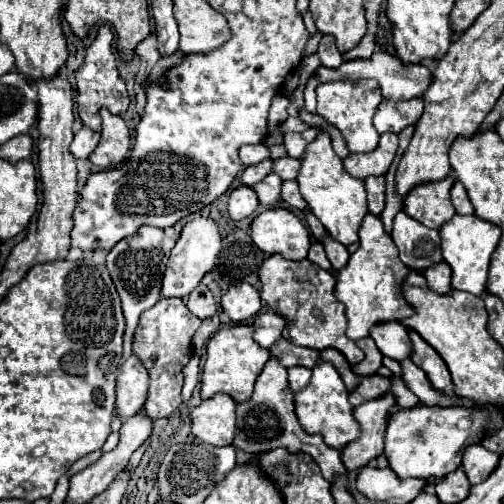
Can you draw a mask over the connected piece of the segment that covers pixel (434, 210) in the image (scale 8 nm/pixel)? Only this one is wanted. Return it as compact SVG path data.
M446 177L442 181L418 185L404 199L404 211L430 229L440 229L446 221L450 221L456 211L450 201L450 187L454 177Z

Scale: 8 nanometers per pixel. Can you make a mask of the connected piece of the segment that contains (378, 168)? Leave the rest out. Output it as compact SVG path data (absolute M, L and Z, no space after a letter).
M382 133L380 143L374 151L366 153L366 155L348 155L344 159L344 169L358 179L370 177L370 175L384 175L388 171L388 167L394 161L398 149L398 135L394 133Z

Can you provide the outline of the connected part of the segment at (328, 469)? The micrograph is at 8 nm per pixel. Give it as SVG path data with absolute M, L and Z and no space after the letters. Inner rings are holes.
M270 357L270 361L264 365L254 393L250 397L250 401L246 403L238 403L238 431L236 431L236 439L234 445L244 449L246 453L258 453L258 451L268 451L268 449L276 449L276 447L286 447L288 451L296 453L308 453L322 469L322 475L332 483L336 475L346 475L346 469L340 461L340 451L330 449L322 437L318 435L310 435L302 429L302 425L298 423L298 417L294 413L294 393L286 381L286 369L276 361L276 357Z

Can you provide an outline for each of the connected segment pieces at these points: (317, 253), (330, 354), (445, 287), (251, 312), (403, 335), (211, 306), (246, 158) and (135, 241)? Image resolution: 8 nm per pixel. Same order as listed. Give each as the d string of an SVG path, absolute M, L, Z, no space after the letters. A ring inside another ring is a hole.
M312 243L312 247L310 247L310 253L308 253L308 259L312 261L312 263L316 263L318 267L322 267L322 269L326 269L326 271L332 271L332 265L330 265L330 261L328 261L328 257L326 257L326 251L324 251L324 245L322 243Z
M324 349L324 351L320 353L320 359L322 359L322 361L330 361L330 363L338 369L338 373L342 375L342 379L352 377L352 367L350 367L350 363L348 363L346 357L342 357L342 353L338 353L336 349Z
M440 263L440 265L432 265L430 269L424 271L424 277L428 281L428 287L434 291L434 293L440 293L440 295L446 295L452 289L450 285L450 277L452 277L452 269L446 265L446 263Z
M240 283L230 287L224 295L222 295L222 311L236 323L242 323L246 319L252 319L260 313L262 309L262 299L260 293L248 285L248 283Z
M402 323L376 325L370 331L370 337L376 341L376 345L382 351L382 355L386 355L386 357L390 357L394 361L410 359L412 345L410 345L408 329Z
M198 285L190 295L188 295L188 301L186 301L188 309L200 317L200 319L208 319L212 317L214 313L218 313L218 303L212 295L212 291L206 287L206 285Z
M258 143L258 145L242 145L240 147L240 161L244 163L244 167L256 165L256 163L268 159L268 157L270 157L270 153L268 153L268 149L266 149L264 143Z
M140 227L130 239L122 239L120 243L114 245L114 249L110 249L108 257L106 257L106 267L110 271L110 277L116 285L116 291L122 299L122 309L124 309L124 317L126 317L126 330L123 339L123 356L119 362L118 369L130 357L132 352L132 339L134 329L138 325L138 317L154 307L160 301L160 289L162 289L162 273L166 269L166 261L168 261L168 253L174 247L174 239L162 231L162 229L154 229L154 227Z

